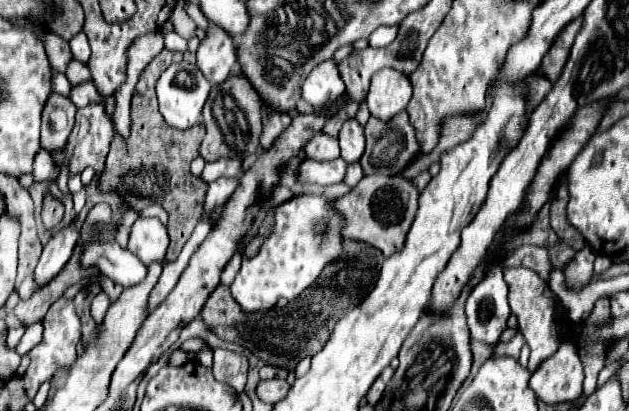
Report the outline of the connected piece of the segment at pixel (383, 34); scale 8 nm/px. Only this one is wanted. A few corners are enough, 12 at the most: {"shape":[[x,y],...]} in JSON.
{"shape":[[383,26],[369,36],[369,46],[387,46],[399,26]]}

